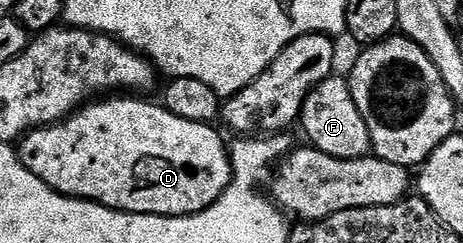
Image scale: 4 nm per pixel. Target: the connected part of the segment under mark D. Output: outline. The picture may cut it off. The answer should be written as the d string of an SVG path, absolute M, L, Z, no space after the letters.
M113 95L108 99L86 104L55 125L46 125L44 129L32 129L19 141L19 156L23 167L27 167L31 175L39 175L39 179L43 179L43 183L47 183L55 191L65 193L68 197L82 197L85 201L97 201L100 205L106 205L124 213L146 213L156 217L186 217L211 207L211 203L215 203L215 199L219 199L223 191L227 191L229 181L233 178L233 162L230 150L227 148L227 141L225 145L224 139L213 130L212 124L204 125L191 123L191 119L179 119L179 115L171 115L171 111L165 108L164 104L152 105L145 100L149 99L142 99L137 95Z

